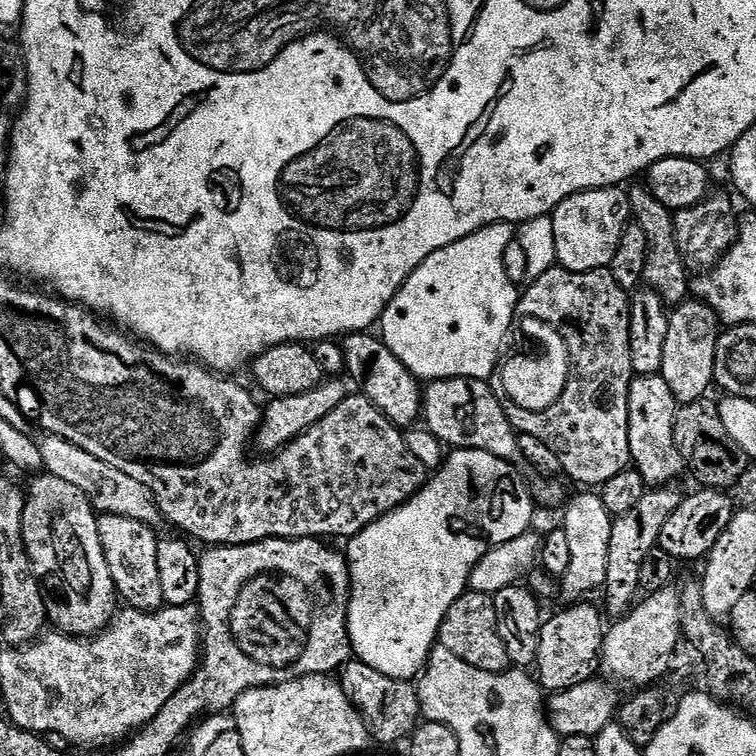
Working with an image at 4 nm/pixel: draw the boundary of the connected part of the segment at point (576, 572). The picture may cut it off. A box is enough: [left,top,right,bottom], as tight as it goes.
[559,493,613,602]

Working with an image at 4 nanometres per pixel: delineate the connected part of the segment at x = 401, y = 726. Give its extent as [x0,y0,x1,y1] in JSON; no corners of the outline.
[338,660,418,744]

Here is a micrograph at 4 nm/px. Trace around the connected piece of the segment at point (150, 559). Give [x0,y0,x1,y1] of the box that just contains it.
[97,515,165,612]

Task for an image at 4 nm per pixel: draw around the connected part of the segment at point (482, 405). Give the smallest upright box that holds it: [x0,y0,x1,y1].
[422,376,521,462]

